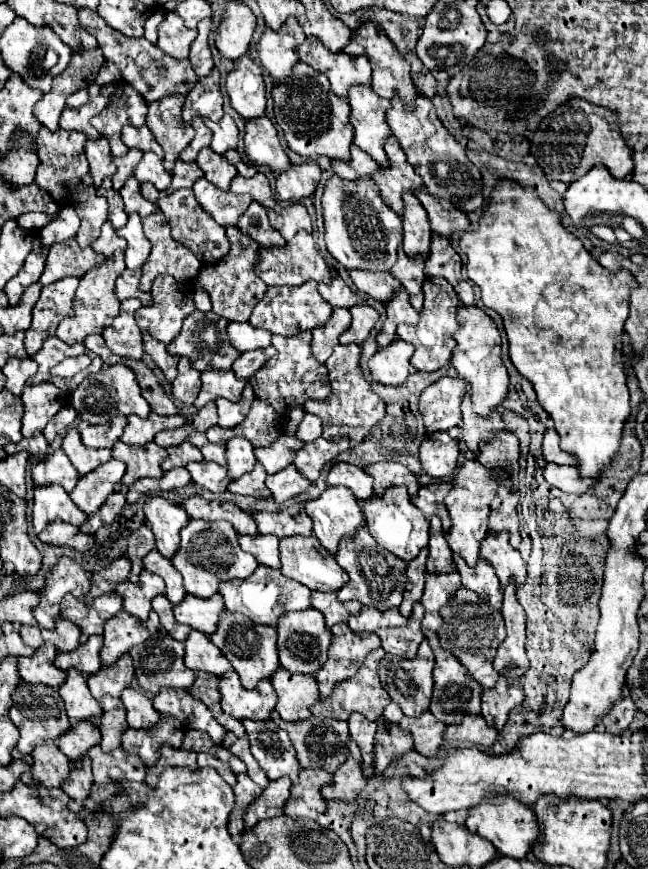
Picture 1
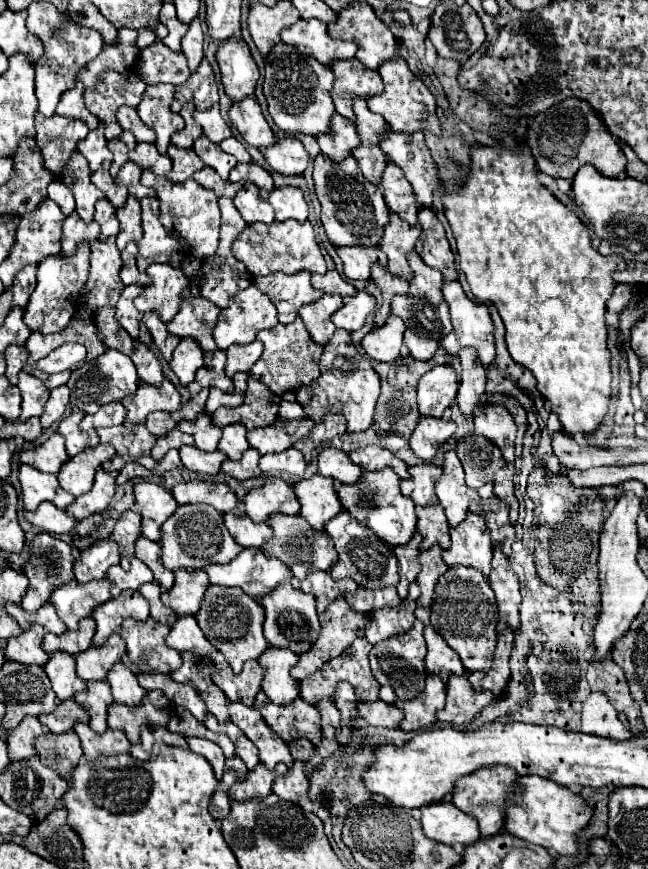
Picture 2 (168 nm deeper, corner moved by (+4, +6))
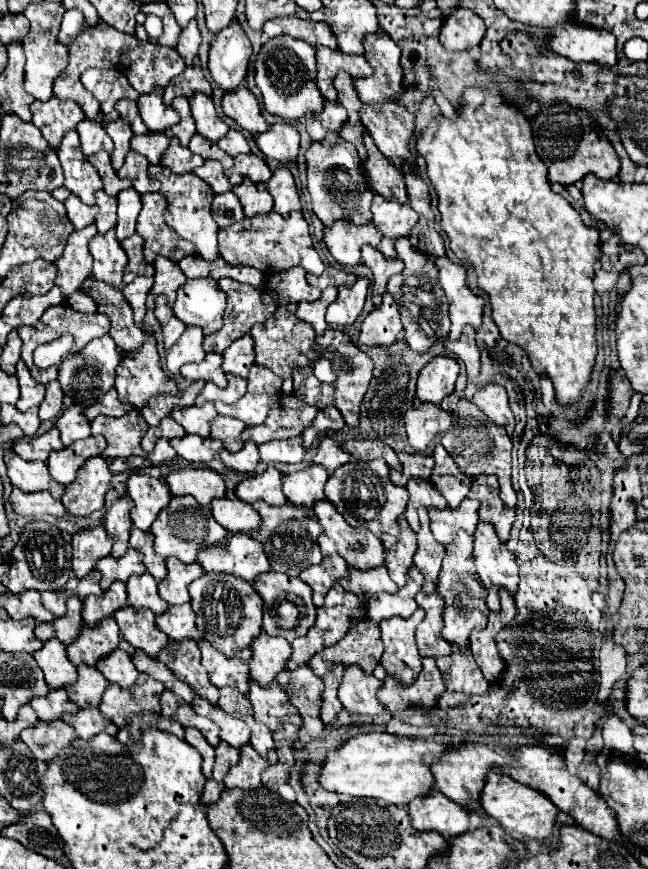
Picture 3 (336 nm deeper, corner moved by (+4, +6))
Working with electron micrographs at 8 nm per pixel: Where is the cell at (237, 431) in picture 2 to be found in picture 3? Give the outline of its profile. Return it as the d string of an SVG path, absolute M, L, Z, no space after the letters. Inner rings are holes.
M215 417L215 421L211 423L211 437L219 439L223 443L223 447L231 453L237 453L243 449L243 439L241 433L247 425L243 425L243 421L235 419L235 417Z

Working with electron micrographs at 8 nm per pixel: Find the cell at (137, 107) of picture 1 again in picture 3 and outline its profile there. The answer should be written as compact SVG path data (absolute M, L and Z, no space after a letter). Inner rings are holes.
M87 69L81 75L81 83L101 103L103 125L119 119L119 113L115 109L115 103L119 99L137 99L139 97L139 93L129 85L127 77L119 69L109 69L109 71Z

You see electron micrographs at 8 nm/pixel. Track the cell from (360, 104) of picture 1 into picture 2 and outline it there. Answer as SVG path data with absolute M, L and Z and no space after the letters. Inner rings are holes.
M339 59L331 65L335 73L335 83L331 89L331 97L335 103L335 111L351 121L355 121L355 113L351 109L353 97L367 97L383 93L383 81L377 71L367 69L361 61L353 59Z

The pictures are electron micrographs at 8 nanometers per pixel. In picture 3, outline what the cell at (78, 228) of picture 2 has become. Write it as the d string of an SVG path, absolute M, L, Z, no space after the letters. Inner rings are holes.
M71 195L71 197L65 201L65 207L67 207L67 217L69 217L69 221L73 223L73 229L85 229L87 225L91 225L91 223L95 221L97 209L85 205L85 203L79 201L79 197L75 197L75 195Z

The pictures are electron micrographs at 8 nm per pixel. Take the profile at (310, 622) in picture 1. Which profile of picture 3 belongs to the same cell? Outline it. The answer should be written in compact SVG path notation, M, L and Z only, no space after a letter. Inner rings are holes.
M261 573L255 583L255 591L261 595L265 603L263 611L263 631L269 635L285 637L289 643L293 643L297 637L307 635L311 625L315 623L315 605L311 599L311 587L303 583L299 577L289 577L285 573Z

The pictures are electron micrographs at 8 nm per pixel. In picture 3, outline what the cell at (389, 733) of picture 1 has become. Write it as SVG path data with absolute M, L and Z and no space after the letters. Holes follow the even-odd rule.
M355 667L345 669L345 677L339 687L339 701L349 713L379 715L385 711L383 703L377 699L379 687L381 681L377 681L373 675L363 677L363 673L359 673Z

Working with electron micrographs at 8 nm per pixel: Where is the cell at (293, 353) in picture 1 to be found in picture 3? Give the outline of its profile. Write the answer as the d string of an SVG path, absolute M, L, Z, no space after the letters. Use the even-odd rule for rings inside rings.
M281 315L271 317L271 321L265 321L263 325L255 325L251 329L251 335L255 339L255 365L271 369L281 379L291 379L291 373L295 369L307 367L309 357L307 353L312 349L320 348L316 343L316 333L309 323L297 319L295 315Z

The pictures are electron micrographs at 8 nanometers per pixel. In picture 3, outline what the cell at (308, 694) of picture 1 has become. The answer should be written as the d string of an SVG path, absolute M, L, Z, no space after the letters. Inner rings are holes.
M261 633L259 639L251 643L251 649L251 679L263 687L269 687L275 677L287 669L287 661L293 653L289 641L283 641L283 637L271 637L267 633Z

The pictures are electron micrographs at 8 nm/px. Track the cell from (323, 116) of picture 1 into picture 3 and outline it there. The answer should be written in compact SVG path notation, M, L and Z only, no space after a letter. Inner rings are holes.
M273 37L261 47L255 61L255 83L263 95L263 105L271 115L277 115L285 121L297 121L303 119L307 113L321 113L325 99L315 79L315 47L307 45L305 41L291 37Z

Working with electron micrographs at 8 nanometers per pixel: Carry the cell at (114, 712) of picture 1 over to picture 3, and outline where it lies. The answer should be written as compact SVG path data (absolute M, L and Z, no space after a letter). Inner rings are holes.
M77 667L79 679L75 685L67 685L71 701L75 701L81 709L85 707L97 707L101 703L101 697L107 689L107 679L97 671L97 669L87 669L87 667Z

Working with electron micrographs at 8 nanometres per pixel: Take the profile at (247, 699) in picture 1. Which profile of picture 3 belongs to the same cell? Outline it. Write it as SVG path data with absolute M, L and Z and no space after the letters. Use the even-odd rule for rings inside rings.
M199 641L199 649L201 649L201 663L209 673L209 679L215 687L235 687L239 689L243 695L249 693L249 661L251 661L251 651L245 649L243 653L239 653L239 657L225 657L223 653L219 653L209 641Z

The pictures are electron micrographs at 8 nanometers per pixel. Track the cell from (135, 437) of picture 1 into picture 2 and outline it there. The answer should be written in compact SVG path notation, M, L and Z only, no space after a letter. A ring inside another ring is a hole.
M165 377L163 385L159 385L159 389L155 389L155 385L139 383L139 389L131 397L125 397L121 403L127 409L125 427L131 429L135 425L145 423L147 415L153 411L169 411L171 413L171 411L179 409L181 395L173 387L173 383Z

